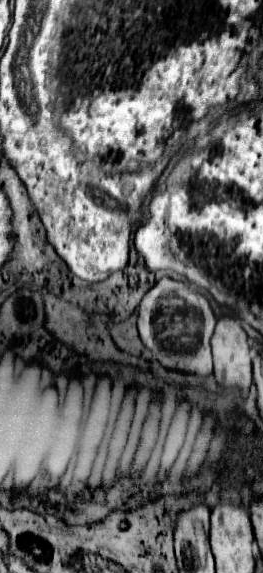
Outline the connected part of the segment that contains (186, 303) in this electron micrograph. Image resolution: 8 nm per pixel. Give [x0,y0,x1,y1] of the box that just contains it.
[137,279,215,377]

